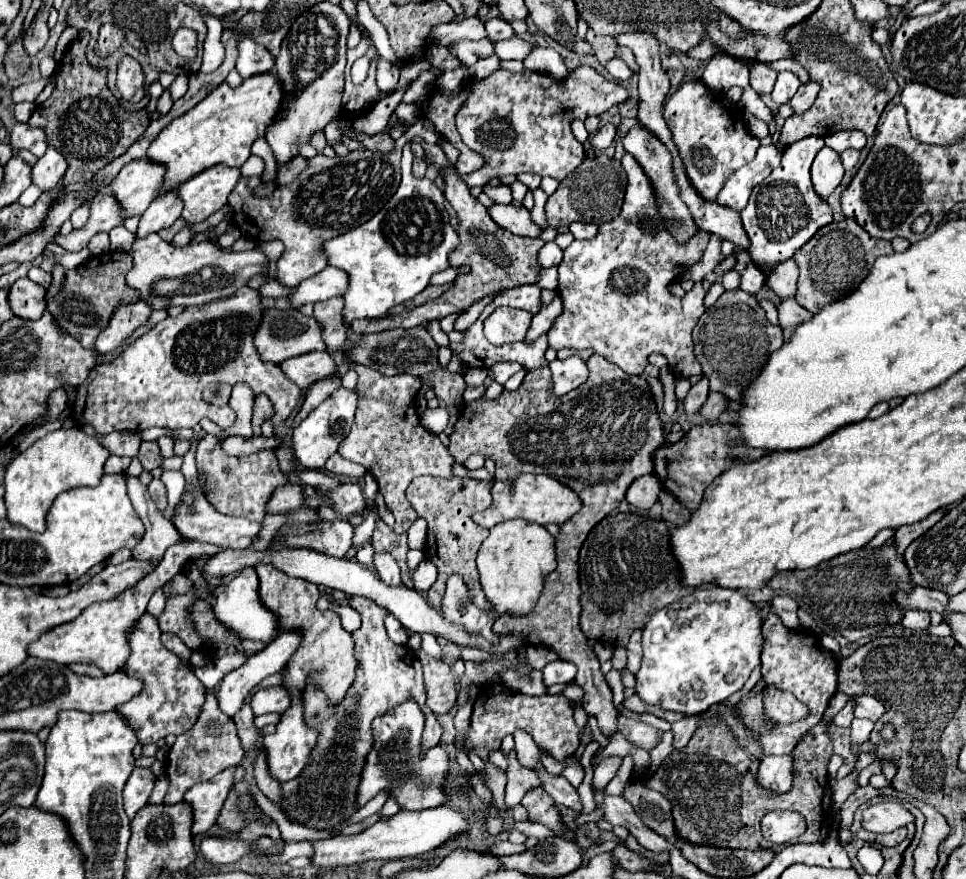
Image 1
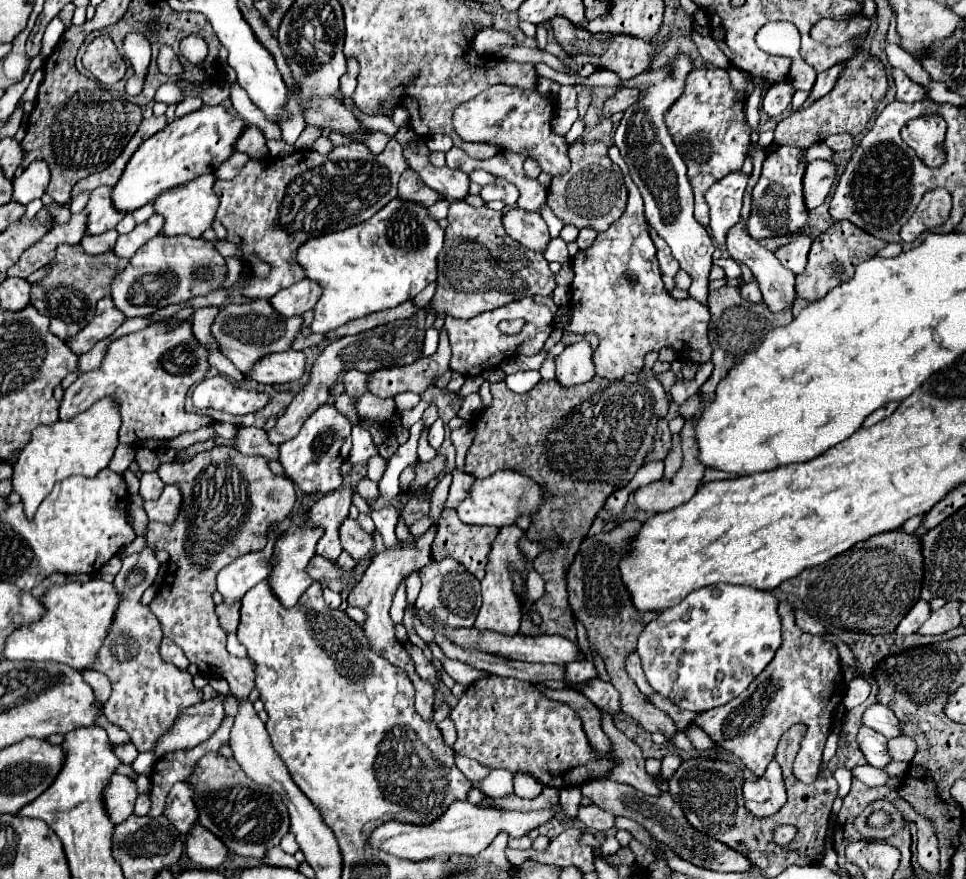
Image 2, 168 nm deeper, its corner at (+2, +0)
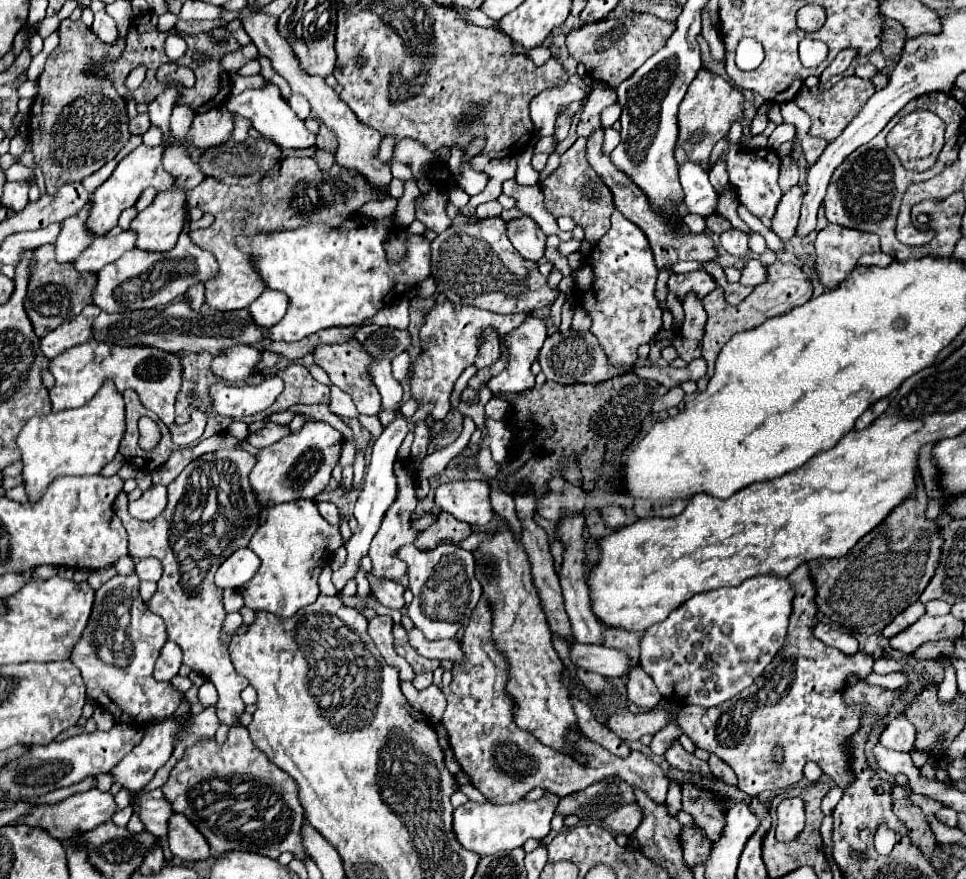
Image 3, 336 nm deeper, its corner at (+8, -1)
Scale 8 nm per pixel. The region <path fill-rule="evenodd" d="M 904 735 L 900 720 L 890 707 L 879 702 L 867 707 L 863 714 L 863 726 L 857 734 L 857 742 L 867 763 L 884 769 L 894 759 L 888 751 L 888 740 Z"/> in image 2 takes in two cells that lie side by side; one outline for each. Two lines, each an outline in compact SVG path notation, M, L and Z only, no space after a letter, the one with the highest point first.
M879 702L866 708L863 714L863 726L870 727L888 739L904 735L900 728L900 720L895 713L890 707Z
M862 726L857 734L857 742L864 753L867 763L877 769L884 769L894 759L888 751L888 738L873 731L870 727Z

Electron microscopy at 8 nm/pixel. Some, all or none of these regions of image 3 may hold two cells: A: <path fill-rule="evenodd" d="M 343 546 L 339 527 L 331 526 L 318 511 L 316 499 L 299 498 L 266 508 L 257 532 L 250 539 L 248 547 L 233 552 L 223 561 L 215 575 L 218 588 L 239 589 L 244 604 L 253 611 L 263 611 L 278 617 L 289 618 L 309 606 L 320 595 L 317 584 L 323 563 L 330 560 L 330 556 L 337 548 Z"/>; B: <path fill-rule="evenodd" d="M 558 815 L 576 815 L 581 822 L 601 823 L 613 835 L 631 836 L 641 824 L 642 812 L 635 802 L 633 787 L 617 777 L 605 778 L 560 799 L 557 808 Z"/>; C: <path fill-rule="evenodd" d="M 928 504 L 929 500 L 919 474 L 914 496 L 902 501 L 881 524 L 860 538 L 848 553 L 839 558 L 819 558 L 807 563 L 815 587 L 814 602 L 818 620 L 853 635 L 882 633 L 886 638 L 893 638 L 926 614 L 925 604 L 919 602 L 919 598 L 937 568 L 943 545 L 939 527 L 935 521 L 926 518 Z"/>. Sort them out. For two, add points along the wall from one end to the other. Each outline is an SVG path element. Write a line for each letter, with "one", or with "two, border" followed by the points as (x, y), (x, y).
A: two, border (246, 547), (257, 556), (260, 564), (253, 576), (240, 589)
B: two, border (634, 802), (621, 805), (606, 815), (600, 822)
C: two, border (918, 601), (910, 603), (882, 632)

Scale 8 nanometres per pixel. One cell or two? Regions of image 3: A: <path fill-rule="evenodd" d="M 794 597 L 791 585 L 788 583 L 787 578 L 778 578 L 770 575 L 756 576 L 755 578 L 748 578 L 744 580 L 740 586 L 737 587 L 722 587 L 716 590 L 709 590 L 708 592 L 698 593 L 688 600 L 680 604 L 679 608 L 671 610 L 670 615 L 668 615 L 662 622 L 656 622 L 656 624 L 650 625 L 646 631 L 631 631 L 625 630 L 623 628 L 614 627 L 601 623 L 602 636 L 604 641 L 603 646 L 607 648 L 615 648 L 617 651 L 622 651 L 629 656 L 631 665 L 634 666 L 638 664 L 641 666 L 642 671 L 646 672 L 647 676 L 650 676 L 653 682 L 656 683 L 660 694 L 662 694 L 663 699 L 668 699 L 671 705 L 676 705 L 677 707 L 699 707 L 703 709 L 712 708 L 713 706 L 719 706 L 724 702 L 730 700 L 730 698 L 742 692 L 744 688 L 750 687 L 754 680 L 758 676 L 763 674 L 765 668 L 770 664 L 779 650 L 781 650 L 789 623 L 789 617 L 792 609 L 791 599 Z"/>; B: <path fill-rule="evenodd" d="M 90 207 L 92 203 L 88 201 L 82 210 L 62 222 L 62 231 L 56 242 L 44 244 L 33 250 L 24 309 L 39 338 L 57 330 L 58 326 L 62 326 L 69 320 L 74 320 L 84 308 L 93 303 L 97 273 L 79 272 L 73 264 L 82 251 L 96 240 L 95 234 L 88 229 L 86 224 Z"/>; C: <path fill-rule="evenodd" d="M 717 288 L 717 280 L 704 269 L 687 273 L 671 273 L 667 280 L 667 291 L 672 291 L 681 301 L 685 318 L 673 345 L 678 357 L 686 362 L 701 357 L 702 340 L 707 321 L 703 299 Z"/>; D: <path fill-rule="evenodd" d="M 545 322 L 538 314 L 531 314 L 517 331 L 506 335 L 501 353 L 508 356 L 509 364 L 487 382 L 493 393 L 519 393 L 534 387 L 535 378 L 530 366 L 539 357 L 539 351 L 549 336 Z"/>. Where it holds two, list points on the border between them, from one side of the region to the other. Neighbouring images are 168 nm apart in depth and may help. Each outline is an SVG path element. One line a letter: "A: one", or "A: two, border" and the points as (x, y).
A: two, border (644, 631), (638, 644), (638, 663)
B: two, border (53, 243), (54, 256), (58, 261), (73, 262)
C: two, border (702, 299), (693, 291), (689, 291), (680, 300)
D: one

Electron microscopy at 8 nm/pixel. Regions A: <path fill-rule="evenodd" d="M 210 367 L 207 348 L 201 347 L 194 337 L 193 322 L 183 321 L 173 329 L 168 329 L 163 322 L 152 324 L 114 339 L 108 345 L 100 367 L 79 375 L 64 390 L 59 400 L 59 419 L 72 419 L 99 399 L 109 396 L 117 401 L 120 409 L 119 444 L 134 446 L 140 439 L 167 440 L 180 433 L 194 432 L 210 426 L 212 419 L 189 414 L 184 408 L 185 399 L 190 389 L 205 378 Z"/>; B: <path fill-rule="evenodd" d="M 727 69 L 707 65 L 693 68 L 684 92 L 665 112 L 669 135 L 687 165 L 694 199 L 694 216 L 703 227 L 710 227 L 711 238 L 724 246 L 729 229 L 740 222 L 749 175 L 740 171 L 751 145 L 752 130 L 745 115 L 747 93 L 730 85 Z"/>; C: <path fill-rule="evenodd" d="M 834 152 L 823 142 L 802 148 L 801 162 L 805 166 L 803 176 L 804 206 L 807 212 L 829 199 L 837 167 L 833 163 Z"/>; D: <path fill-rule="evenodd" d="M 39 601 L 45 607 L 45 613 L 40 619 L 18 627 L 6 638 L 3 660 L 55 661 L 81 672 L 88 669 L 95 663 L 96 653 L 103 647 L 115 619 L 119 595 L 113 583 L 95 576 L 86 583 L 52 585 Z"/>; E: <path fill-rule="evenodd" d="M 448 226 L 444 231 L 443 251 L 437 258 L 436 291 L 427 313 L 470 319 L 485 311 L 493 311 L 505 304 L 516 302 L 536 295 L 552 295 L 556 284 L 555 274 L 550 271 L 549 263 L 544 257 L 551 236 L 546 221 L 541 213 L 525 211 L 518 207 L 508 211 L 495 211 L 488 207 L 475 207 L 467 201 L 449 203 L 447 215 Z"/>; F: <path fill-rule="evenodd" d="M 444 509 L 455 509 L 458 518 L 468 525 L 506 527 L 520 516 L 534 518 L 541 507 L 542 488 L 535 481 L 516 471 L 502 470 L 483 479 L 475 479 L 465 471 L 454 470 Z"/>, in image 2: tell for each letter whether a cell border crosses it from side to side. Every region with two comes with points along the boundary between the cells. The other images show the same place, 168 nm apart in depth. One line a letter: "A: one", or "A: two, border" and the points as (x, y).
A: one
B: two, border (739, 170), (725, 174), (716, 180), (703, 194), (703, 200), (708, 208), (709, 226)
C: two, border (832, 160), (816, 159), (810, 161), (805, 166)
D: one
E: two, border (505, 212), (501, 218), (505, 232), (521, 245), (542, 254)
F: two, border (475, 479), (471, 483), (467, 495), (455, 509)

